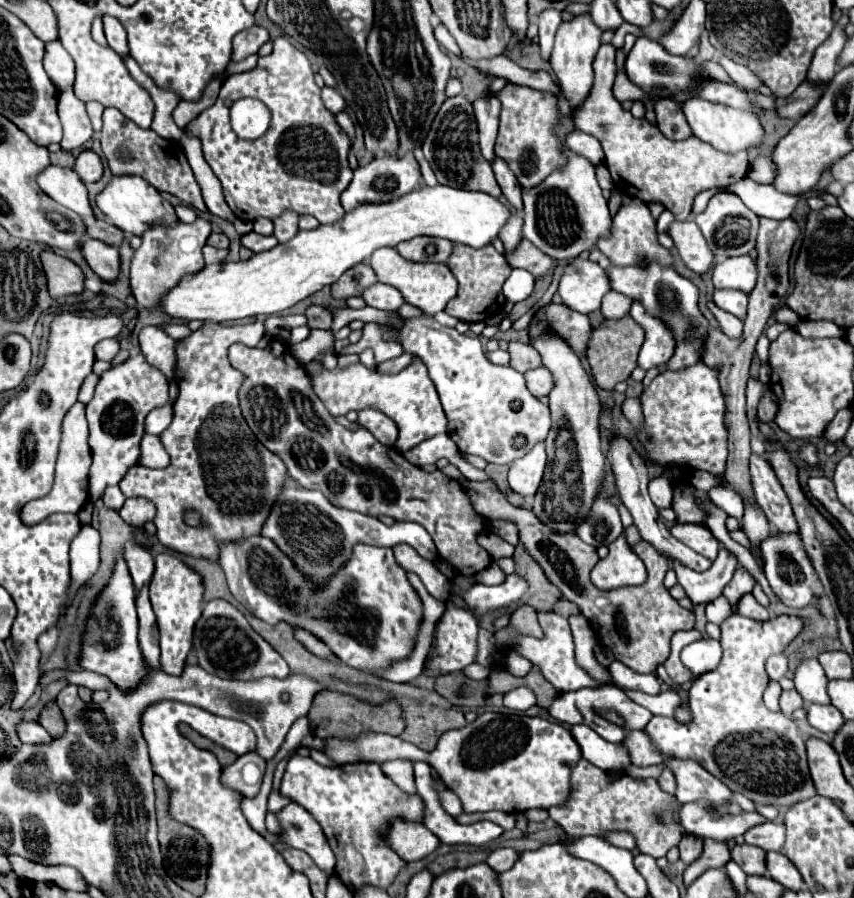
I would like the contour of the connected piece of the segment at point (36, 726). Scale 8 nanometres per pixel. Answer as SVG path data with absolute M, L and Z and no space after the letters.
M21 722L17 732L21 742L25 744L51 744L53 740L39 722Z

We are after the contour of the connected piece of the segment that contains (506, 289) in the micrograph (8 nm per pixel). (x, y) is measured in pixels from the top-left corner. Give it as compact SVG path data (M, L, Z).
M515 268L503 284L503 294L509 302L521 302L533 292L533 284L535 284L535 278L529 272Z

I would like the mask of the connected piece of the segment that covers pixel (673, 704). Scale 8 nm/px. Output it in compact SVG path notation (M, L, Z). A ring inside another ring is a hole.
M663 690L657 696L649 696L649 694L641 694L641 692L629 692L627 694L641 706L645 706L647 710L651 710L657 716L673 716L675 708L682 703L682 698L677 692L669 692Z

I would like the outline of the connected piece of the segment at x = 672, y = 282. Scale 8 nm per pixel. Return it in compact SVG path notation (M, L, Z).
M649 264L647 268L611 266L609 278L611 278L611 288L615 292L621 292L621 294L629 296L631 300L641 300L645 310L651 316L665 322L669 326L669 330L673 332L675 352L669 358L669 362L665 364L665 370L681 370L681 368L689 368L689 366L701 362L701 356L705 350L705 338L709 332L709 320L699 310L699 288L691 280L687 280L681 274L677 274L675 270L659 266L659 264Z

